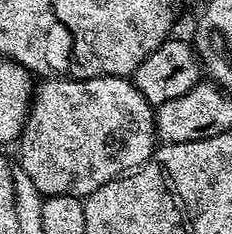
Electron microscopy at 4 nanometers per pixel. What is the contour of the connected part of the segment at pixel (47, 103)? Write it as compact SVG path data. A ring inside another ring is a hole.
M106 75L105 77L93 77L92 79L80 79L70 77L47 77L44 78L43 84L34 88L31 105L27 112L27 124L23 127L23 134L18 140L19 147L19 163L18 166L25 173L29 173L29 178L33 181L33 185L37 185L37 189L42 195L78 195L86 197L92 195L97 189L101 189L101 185L105 185L109 181L113 181L118 175L125 175L128 171L134 171L149 158L155 151L157 146L157 136L155 134L155 108L149 101L145 101L145 97L141 97L141 93L136 89L134 82L130 78L121 75Z

